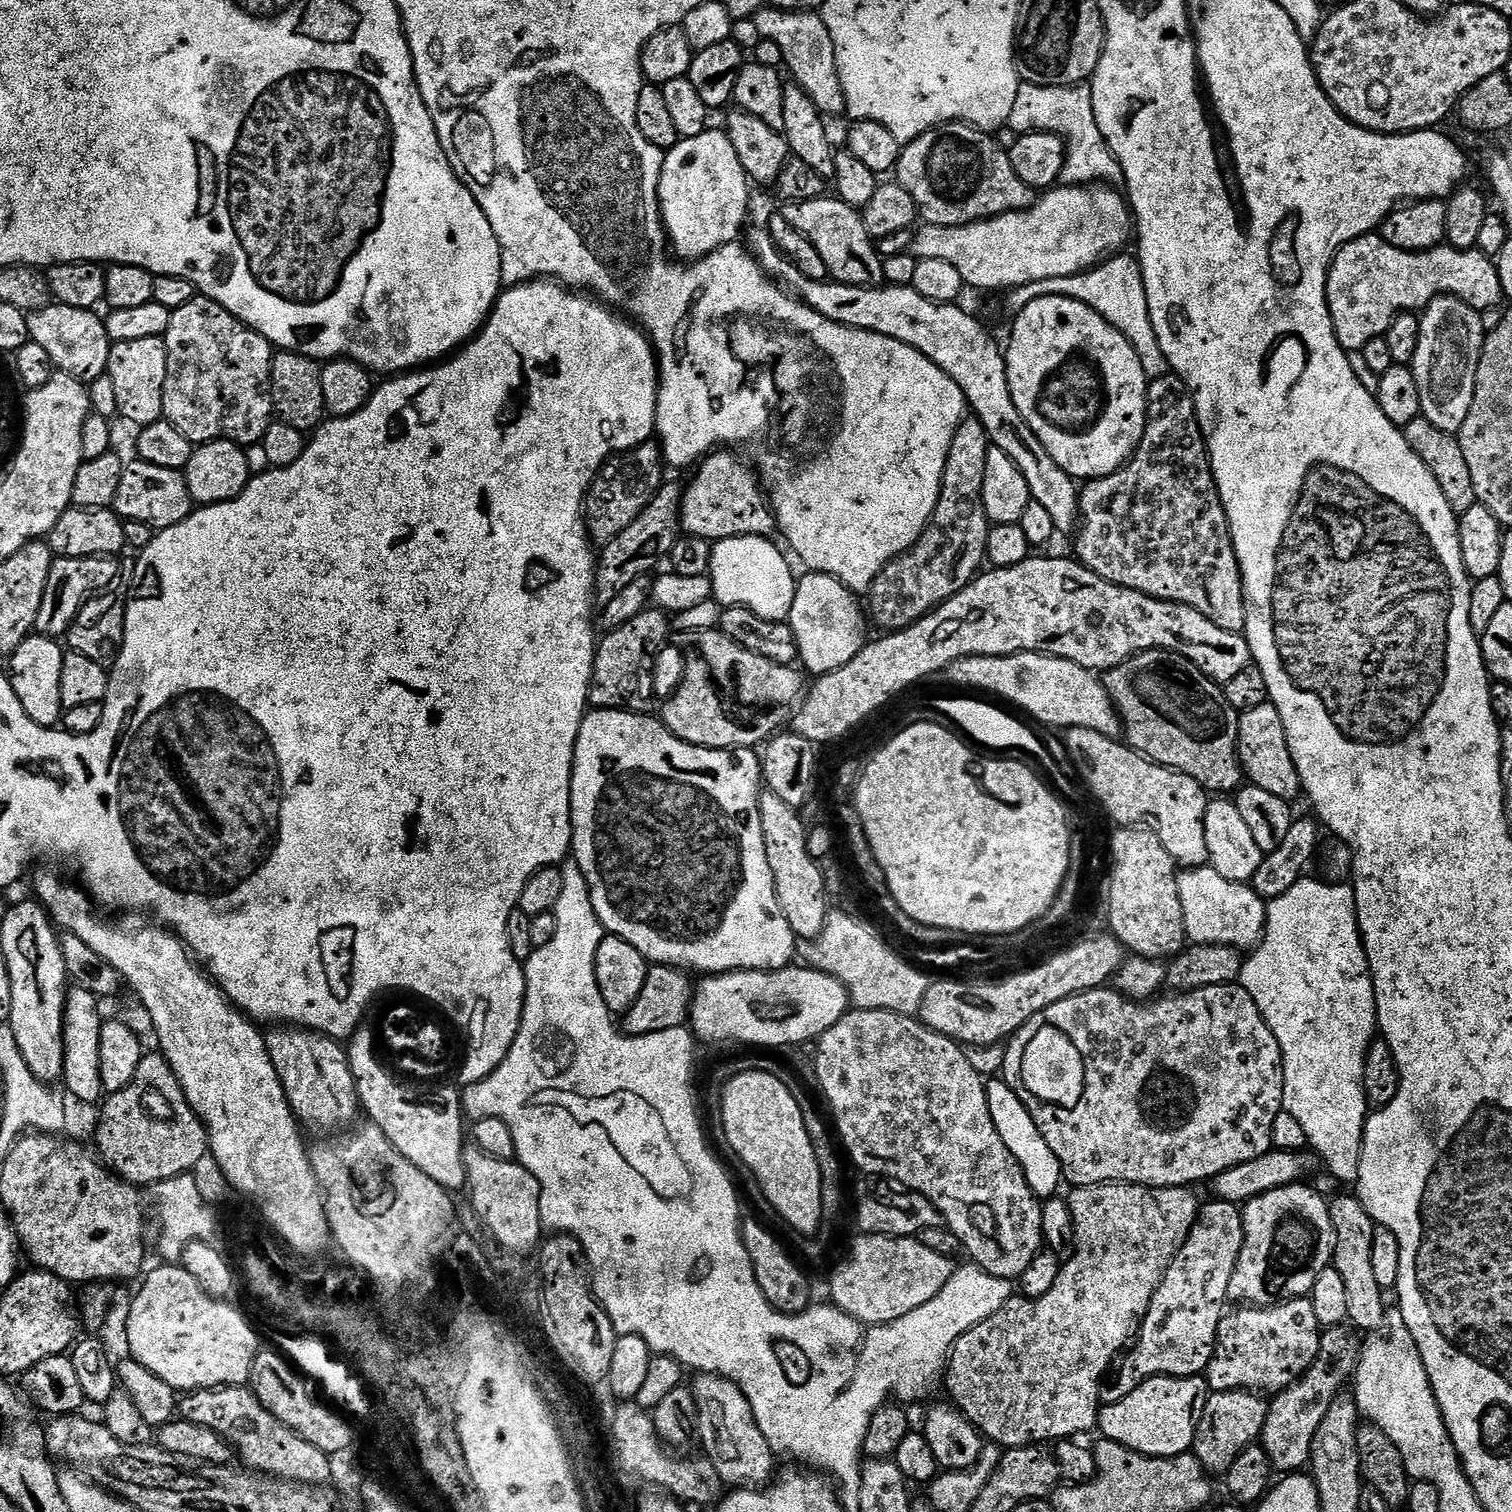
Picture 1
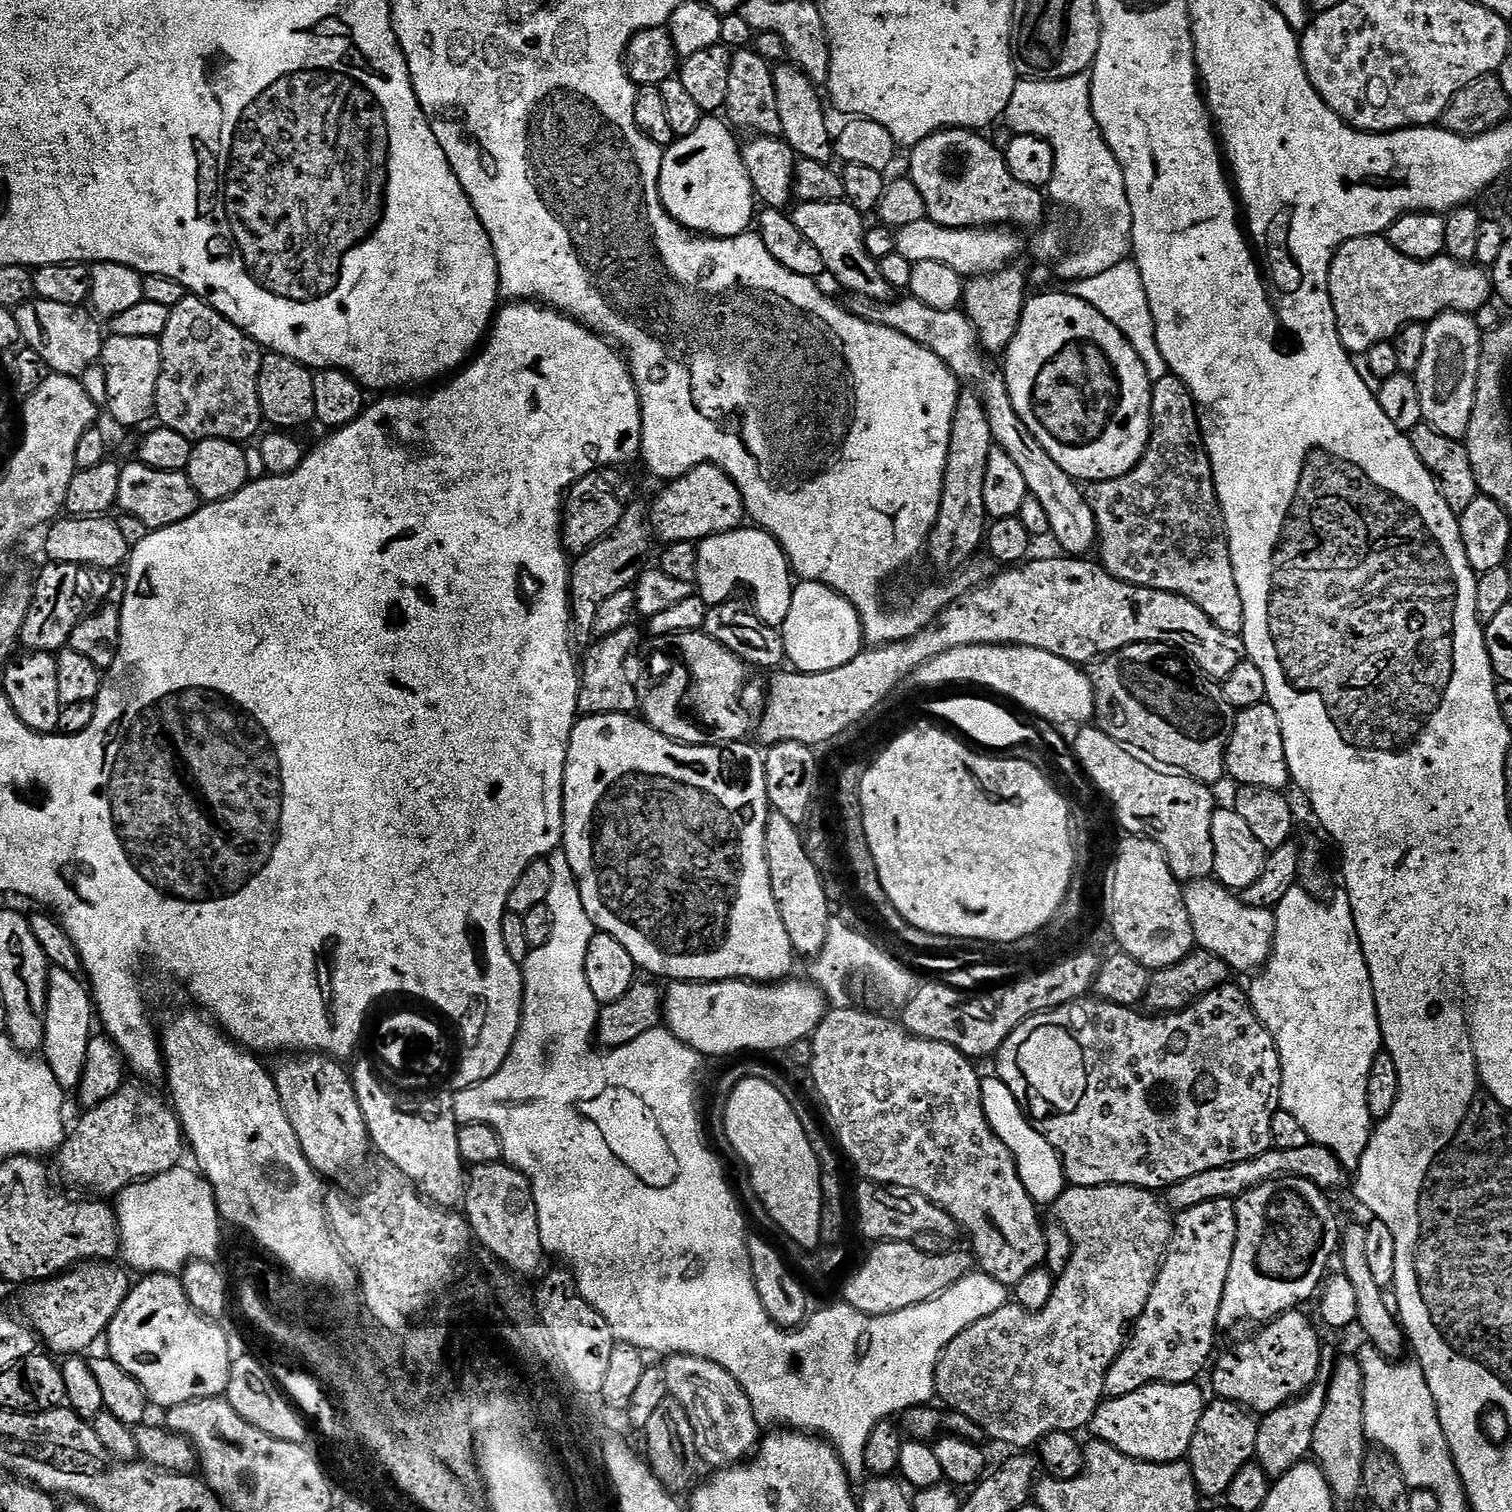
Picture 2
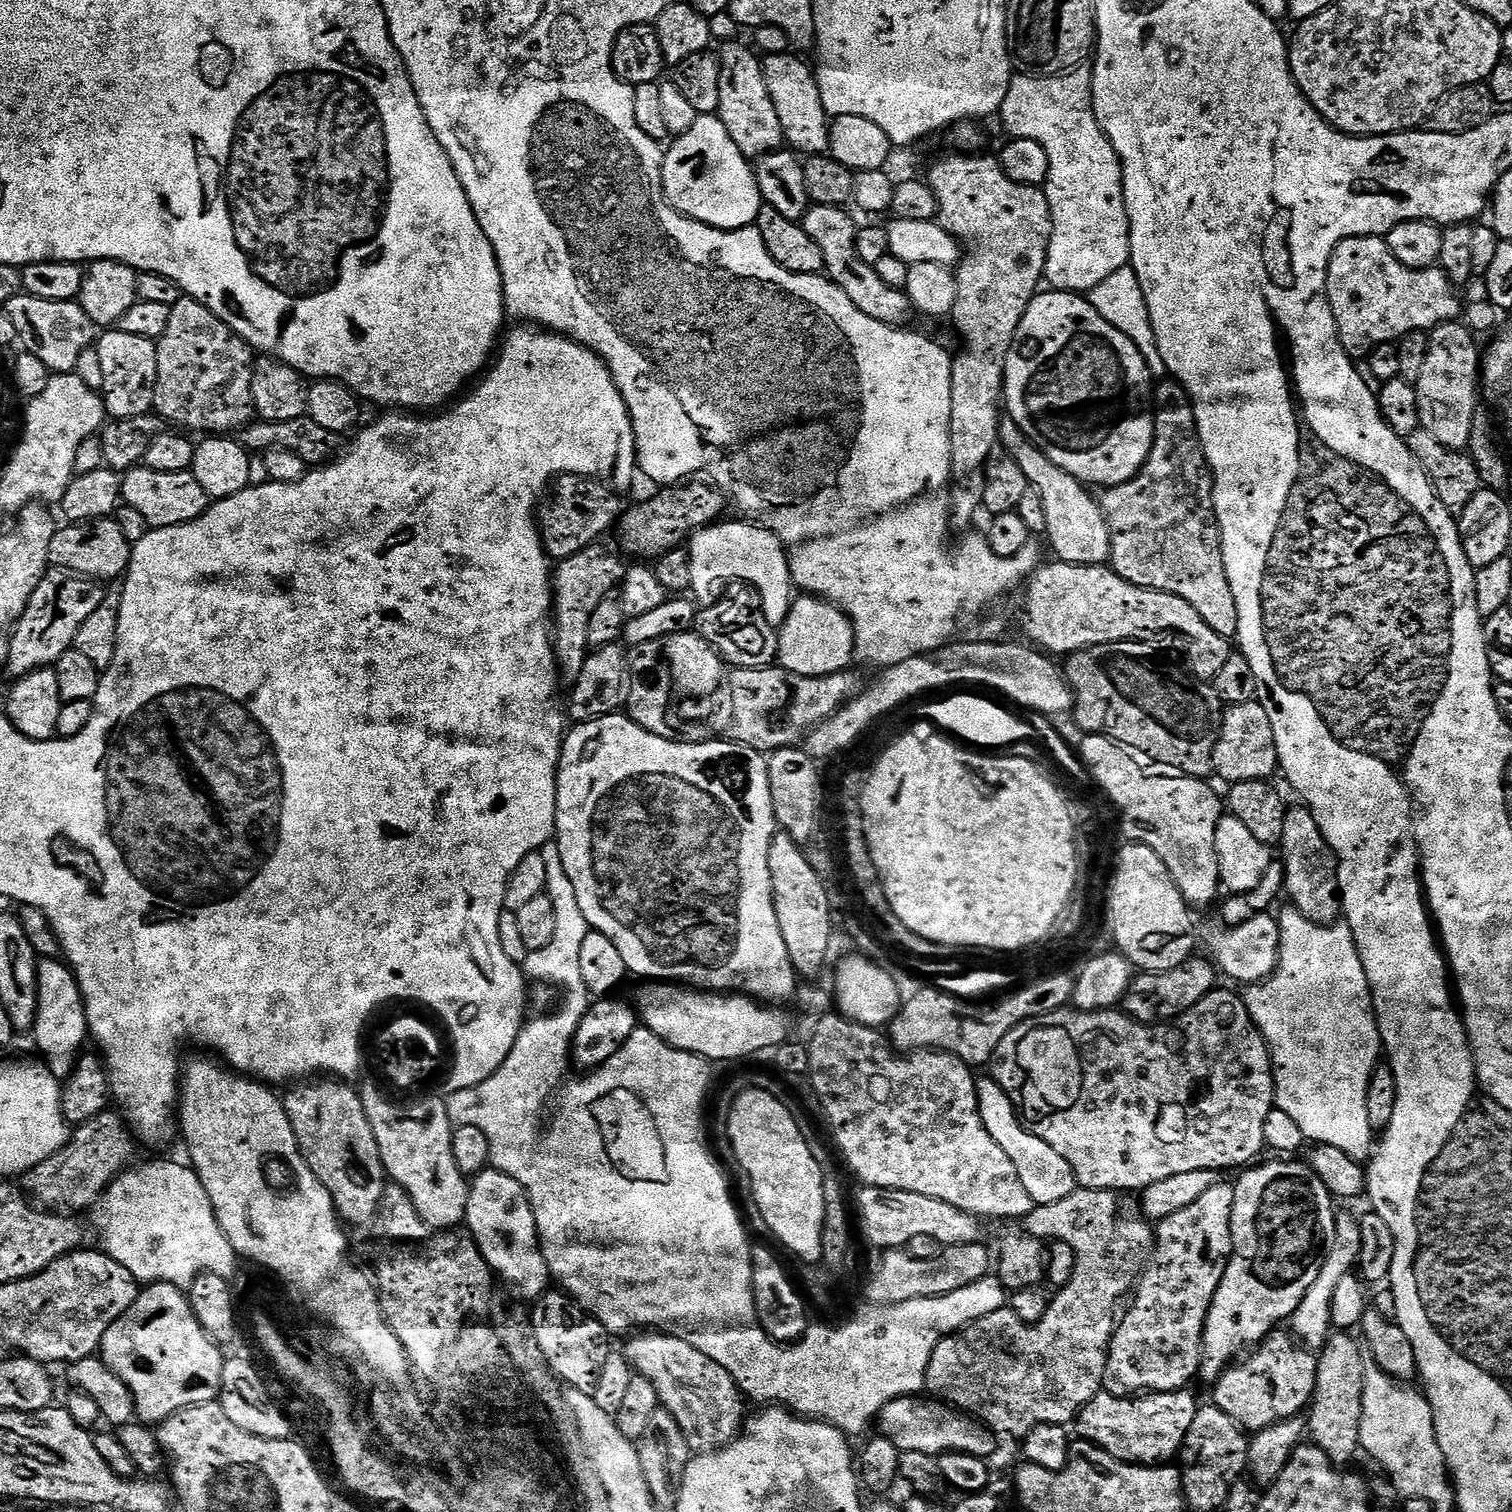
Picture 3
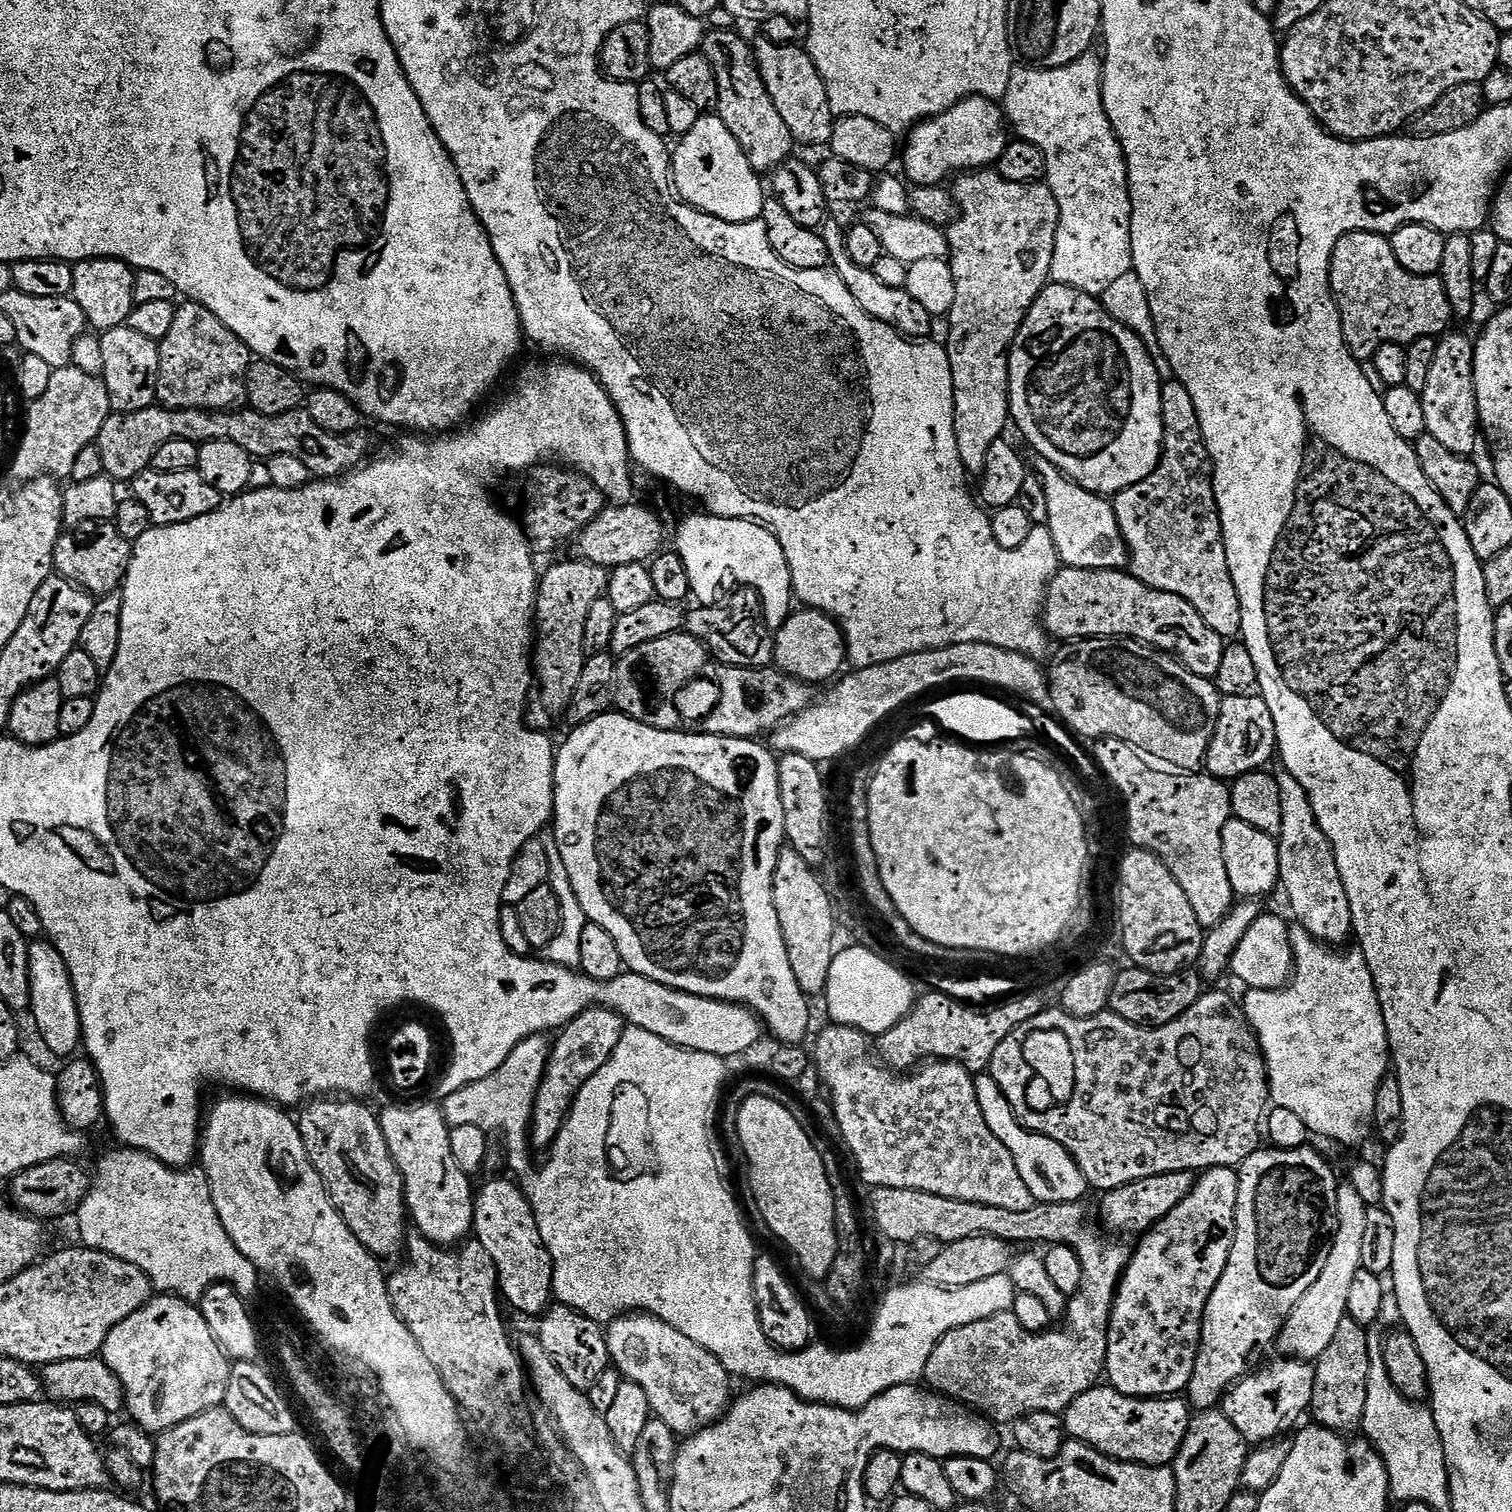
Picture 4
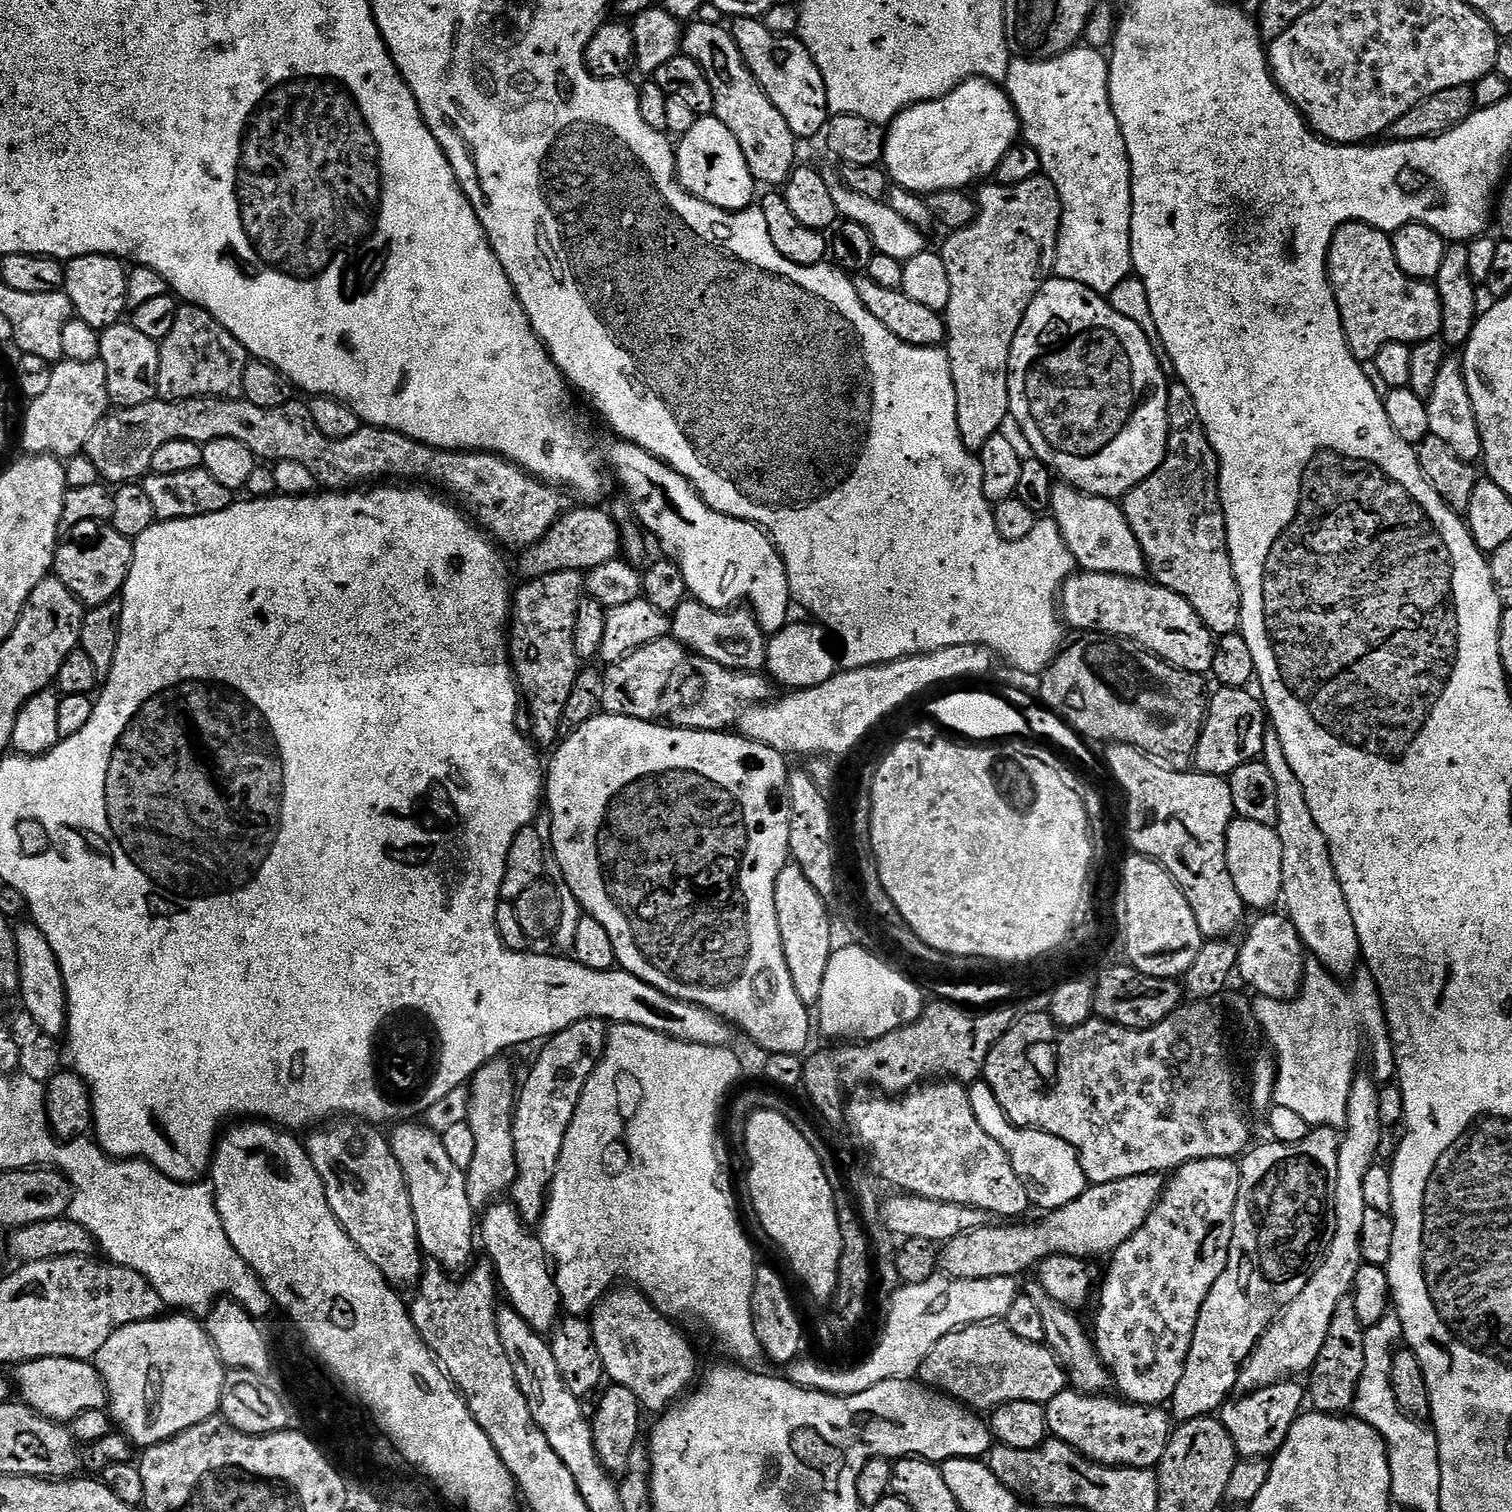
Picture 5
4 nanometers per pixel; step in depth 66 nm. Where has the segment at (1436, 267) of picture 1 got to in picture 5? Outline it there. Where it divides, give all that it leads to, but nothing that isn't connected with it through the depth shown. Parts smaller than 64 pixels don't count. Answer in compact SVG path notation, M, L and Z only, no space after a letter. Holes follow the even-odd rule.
M1343 224L1328 247L1328 283L1340 311L1352 357L1356 360L1374 359L1376 352L1390 342L1415 346L1425 338L1439 337L1440 299L1435 287L1427 280L1410 280L1400 271L1398 262L1392 256L1391 239L1386 238L1383 232L1370 230L1366 224Z

